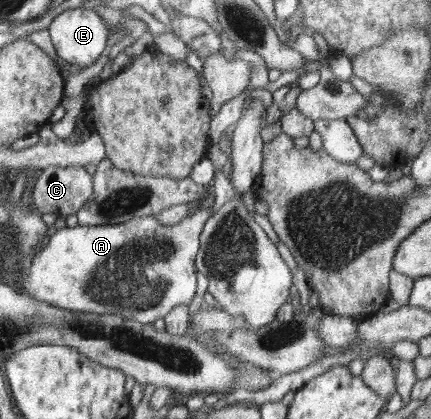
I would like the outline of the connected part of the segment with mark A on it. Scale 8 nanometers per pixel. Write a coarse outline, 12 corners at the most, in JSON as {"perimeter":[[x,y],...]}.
{"perimeter":[[209,220],[62,228],[20,290],[164,319],[196,296]]}

